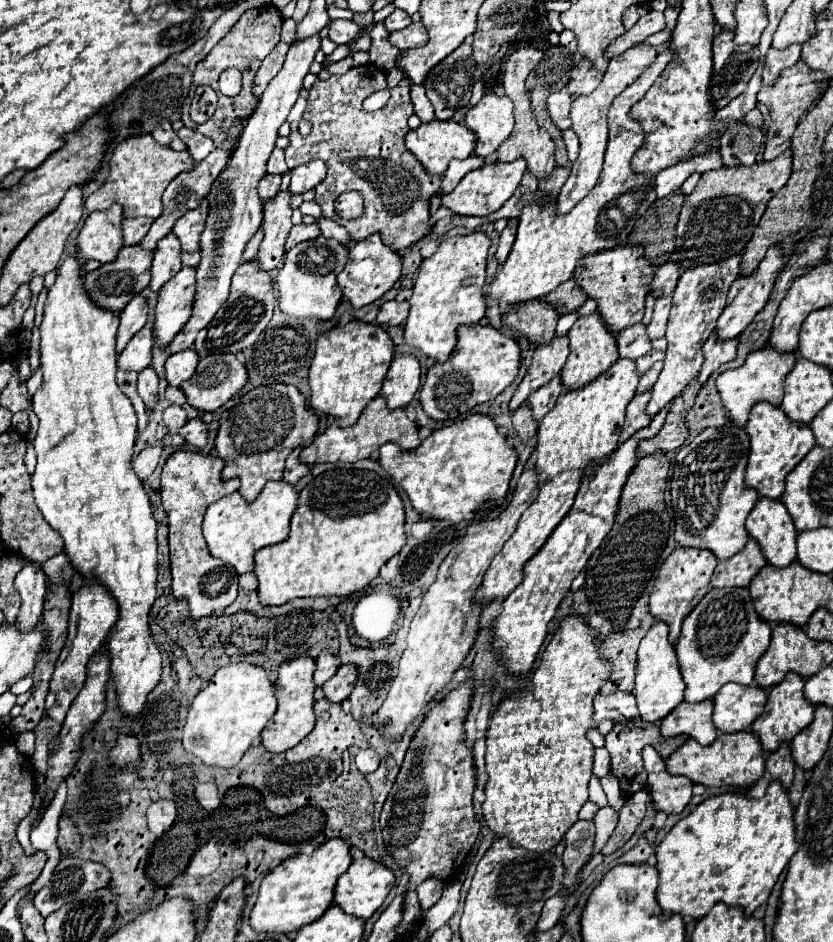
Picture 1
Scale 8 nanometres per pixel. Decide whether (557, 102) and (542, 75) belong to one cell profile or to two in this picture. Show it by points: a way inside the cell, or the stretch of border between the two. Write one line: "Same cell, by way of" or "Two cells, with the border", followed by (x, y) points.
Two cells, with the border (561, 130), (552, 123), (552, 119), (550, 119), (546, 109), (546, 103), (552, 93), (565, 88)

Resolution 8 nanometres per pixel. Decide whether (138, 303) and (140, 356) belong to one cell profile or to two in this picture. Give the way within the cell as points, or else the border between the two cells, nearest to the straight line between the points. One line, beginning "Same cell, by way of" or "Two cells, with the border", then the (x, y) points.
Two cells, with the border (117, 354), (124, 350), (128, 341), (151, 319)

